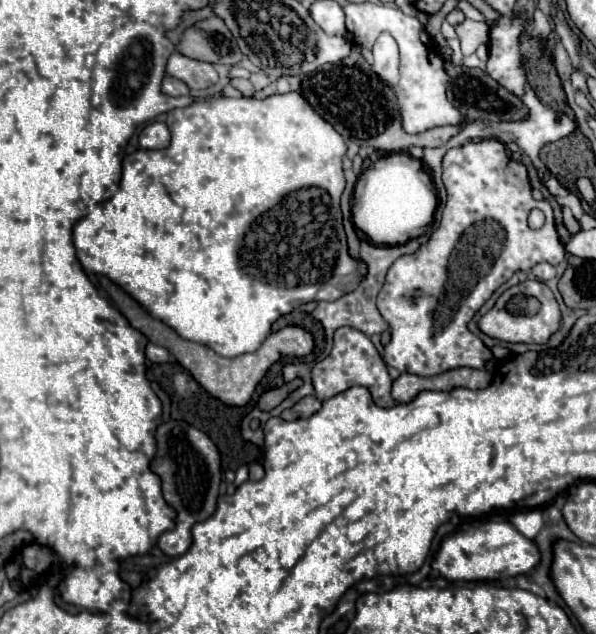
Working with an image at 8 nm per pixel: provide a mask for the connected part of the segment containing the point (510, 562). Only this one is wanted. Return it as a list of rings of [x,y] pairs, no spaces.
[[[483,523],[481,527],[455,533],[441,543],[441,549],[433,561],[437,569],[449,581],[479,581],[479,579],[501,579],[529,573],[541,555],[537,545],[523,537],[511,523]]]

